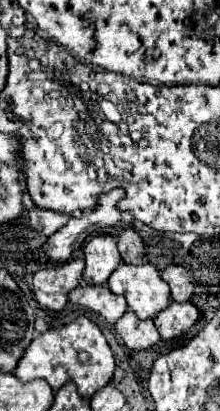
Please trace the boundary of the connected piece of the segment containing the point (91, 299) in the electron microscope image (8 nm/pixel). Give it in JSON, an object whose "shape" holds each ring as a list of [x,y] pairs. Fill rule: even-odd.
{"shape":[[[79,285],[69,293],[69,301],[103,315],[109,323],[117,323],[127,311],[125,297],[113,295],[107,285]]]}

